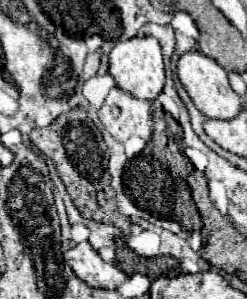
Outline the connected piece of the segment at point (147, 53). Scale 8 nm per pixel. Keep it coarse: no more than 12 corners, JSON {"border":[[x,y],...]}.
{"border":[[155,37],[117,43],[109,73],[117,87],[145,101],[165,85]]}

